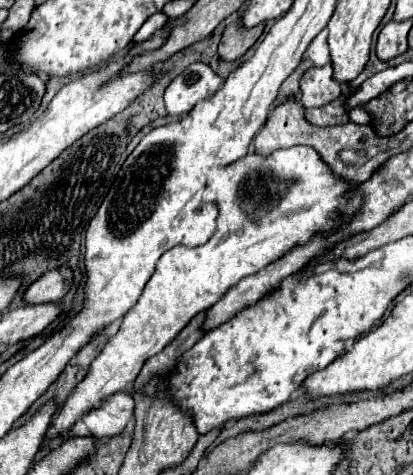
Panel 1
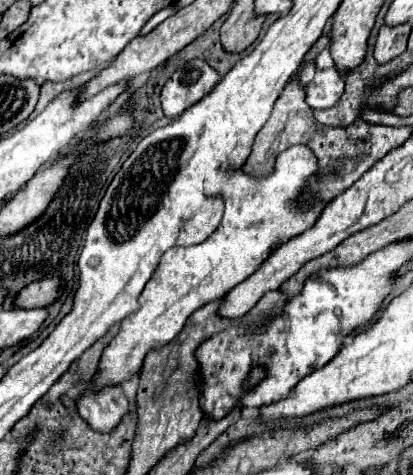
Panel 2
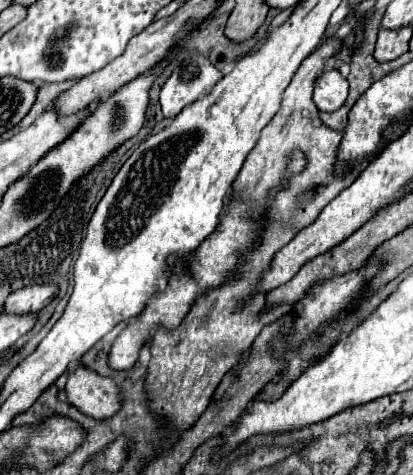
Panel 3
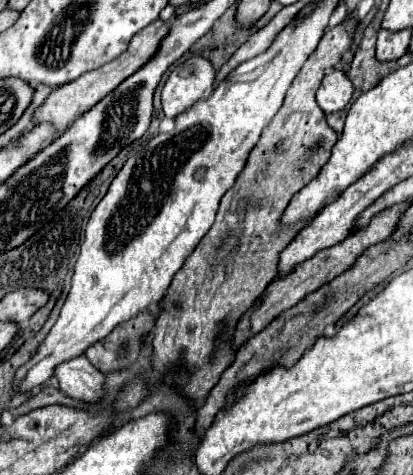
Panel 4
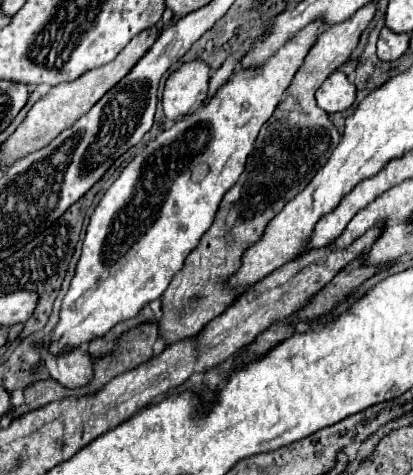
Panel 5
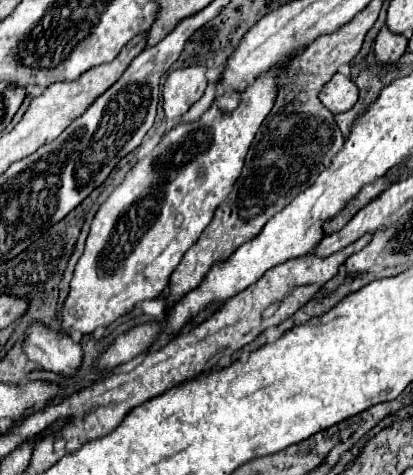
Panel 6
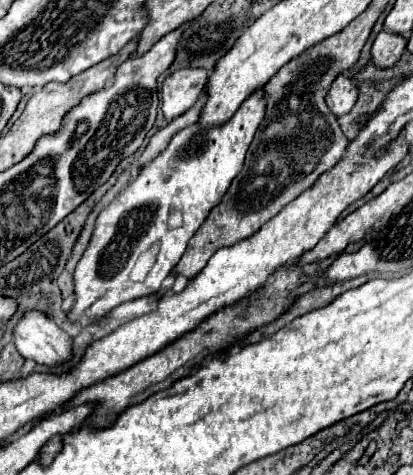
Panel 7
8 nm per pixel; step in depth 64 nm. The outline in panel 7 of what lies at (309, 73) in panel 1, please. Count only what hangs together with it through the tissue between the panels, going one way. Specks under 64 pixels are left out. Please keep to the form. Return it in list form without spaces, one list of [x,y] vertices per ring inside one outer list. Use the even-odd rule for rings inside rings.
[[[340,74],[332,82],[332,86],[326,94],[326,104],[336,116],[344,116],[354,108],[356,98],[358,98],[358,88],[352,84],[352,80],[348,76]]]

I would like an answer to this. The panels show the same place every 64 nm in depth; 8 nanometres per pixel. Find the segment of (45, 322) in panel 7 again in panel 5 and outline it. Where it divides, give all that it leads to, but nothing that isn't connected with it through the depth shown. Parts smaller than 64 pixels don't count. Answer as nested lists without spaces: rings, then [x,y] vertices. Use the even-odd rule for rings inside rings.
[[[42,344],[38,350],[50,376],[58,380],[64,388],[84,388],[92,382],[94,370],[86,348],[76,348],[76,352],[72,350],[72,352],[66,352],[64,356],[48,354],[46,344]]]

